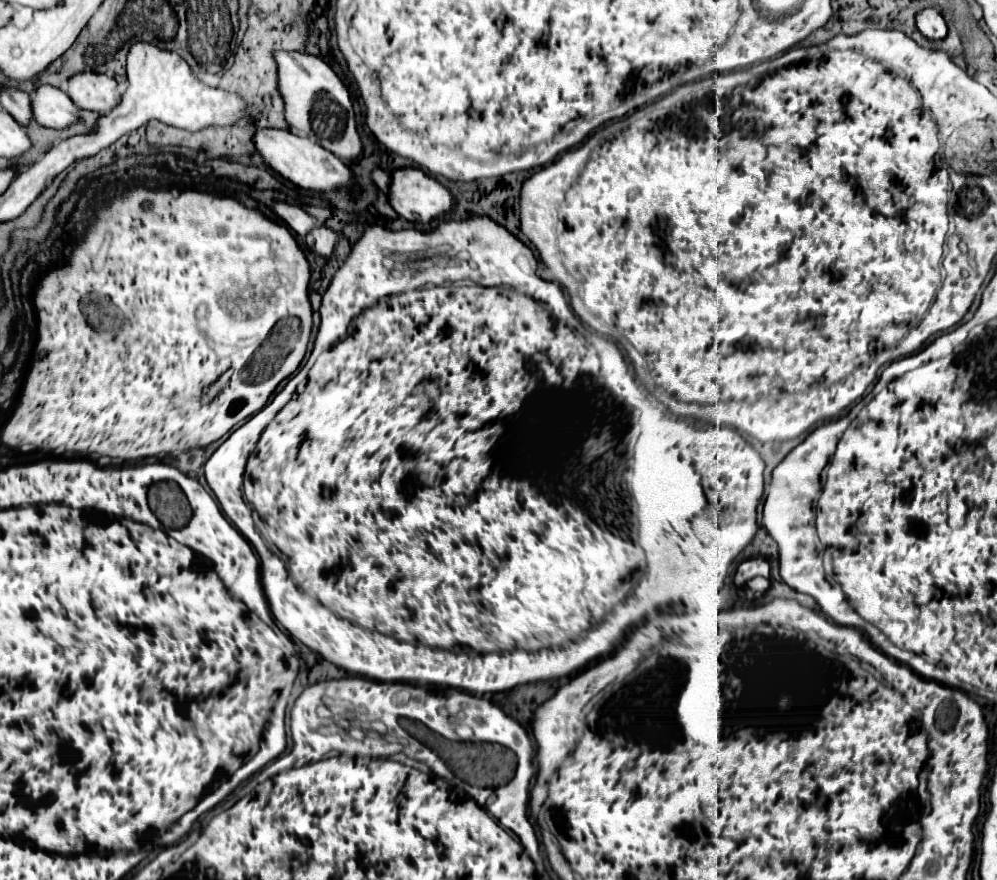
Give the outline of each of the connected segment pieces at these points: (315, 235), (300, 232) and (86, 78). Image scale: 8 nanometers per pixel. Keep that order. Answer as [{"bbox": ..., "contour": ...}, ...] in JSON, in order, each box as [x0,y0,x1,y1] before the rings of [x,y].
[{"bbox":[307,226,339,256],"contour":[[[317,226],[307,234],[307,246],[319,256],[329,256],[335,250],[339,234],[327,226]]]},{"bbox":[273,200,317,238],"contour":[[[277,200],[277,202],[273,204],[273,210],[275,210],[277,216],[279,216],[281,220],[285,220],[287,226],[289,226],[297,236],[301,236],[301,238],[305,238],[305,234],[307,234],[313,226],[317,226],[317,220],[315,220],[313,216],[309,216],[309,214],[307,214],[303,208],[299,208],[299,206],[293,206],[293,204],[287,204],[287,202]]]},{"bbox":[67,72,119,112],"contour":[[[77,72],[67,82],[67,94],[73,104],[93,112],[109,112],[117,106],[119,94],[115,88],[115,78],[95,72]]]}]

